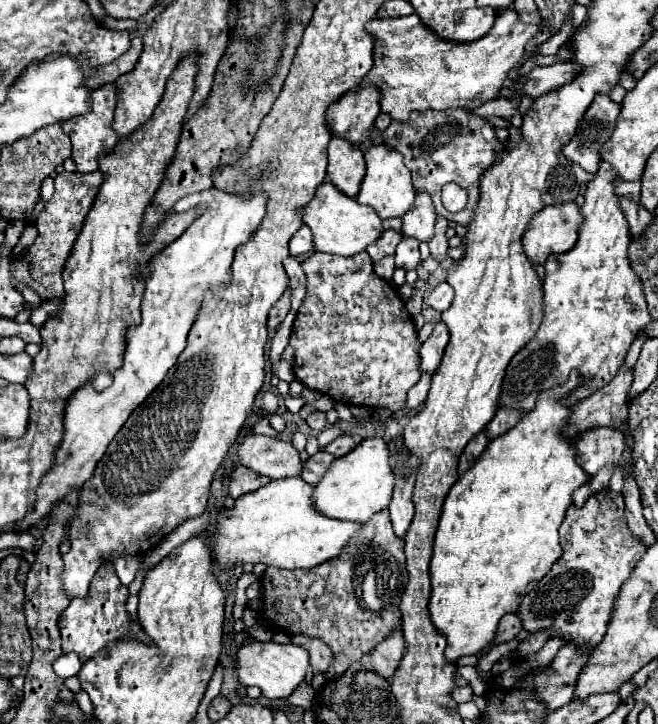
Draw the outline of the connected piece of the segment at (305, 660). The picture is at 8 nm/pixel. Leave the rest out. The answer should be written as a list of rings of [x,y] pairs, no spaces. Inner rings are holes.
[[[251,641],[237,651],[237,659],[239,659],[239,683],[259,687],[263,697],[271,701],[289,697],[297,689],[297,685],[305,681],[305,673],[309,669],[309,651],[293,643],[277,645],[273,641],[269,643]]]

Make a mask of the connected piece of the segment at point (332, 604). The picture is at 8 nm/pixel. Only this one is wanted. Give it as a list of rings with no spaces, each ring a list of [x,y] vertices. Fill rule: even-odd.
[[[381,511],[375,517],[371,517],[365,525],[365,529],[343,549],[341,557],[333,561],[325,561],[321,565],[315,565],[313,569],[299,569],[299,571],[287,571],[277,567],[267,567],[265,573],[259,577],[261,585],[261,607],[257,609],[259,623],[273,631],[285,631],[287,635],[307,635],[317,637],[323,643],[329,645],[329,649],[335,655],[333,669],[329,669],[327,679],[339,677],[345,669],[349,669],[353,663],[361,659],[361,655],[373,651],[393,629],[401,625],[401,613],[399,613],[399,601],[401,591],[407,585],[407,569],[405,569],[405,553],[403,553],[403,539],[397,539],[389,521],[389,511]],[[373,575],[373,591],[371,587],[365,587],[365,577]]]

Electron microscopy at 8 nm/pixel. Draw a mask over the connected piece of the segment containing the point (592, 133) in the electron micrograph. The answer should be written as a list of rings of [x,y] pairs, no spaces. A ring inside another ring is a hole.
[[[597,95],[577,125],[577,133],[565,145],[563,155],[589,173],[597,173],[601,149],[609,141],[619,117],[621,105],[609,95]]]

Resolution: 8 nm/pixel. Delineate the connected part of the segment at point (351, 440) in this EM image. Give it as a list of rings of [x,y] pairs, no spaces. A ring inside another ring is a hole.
[[[339,435],[323,451],[331,453],[333,457],[341,457],[341,455],[347,455],[349,451],[353,451],[353,447],[359,443],[361,443],[361,435]]]

